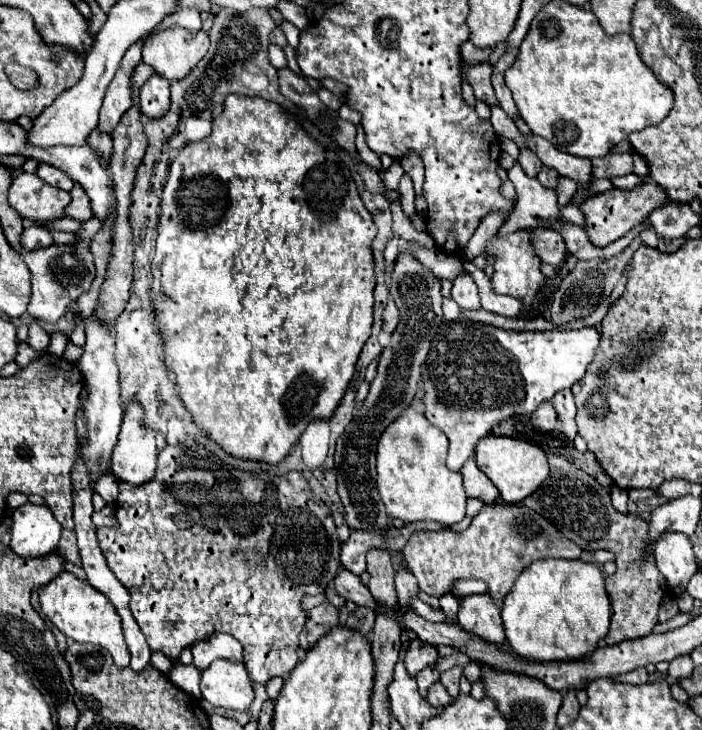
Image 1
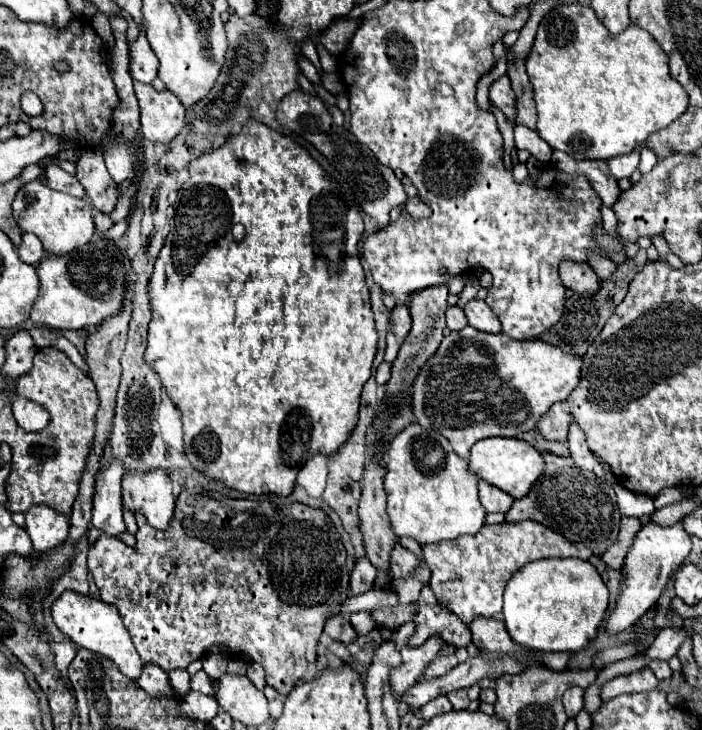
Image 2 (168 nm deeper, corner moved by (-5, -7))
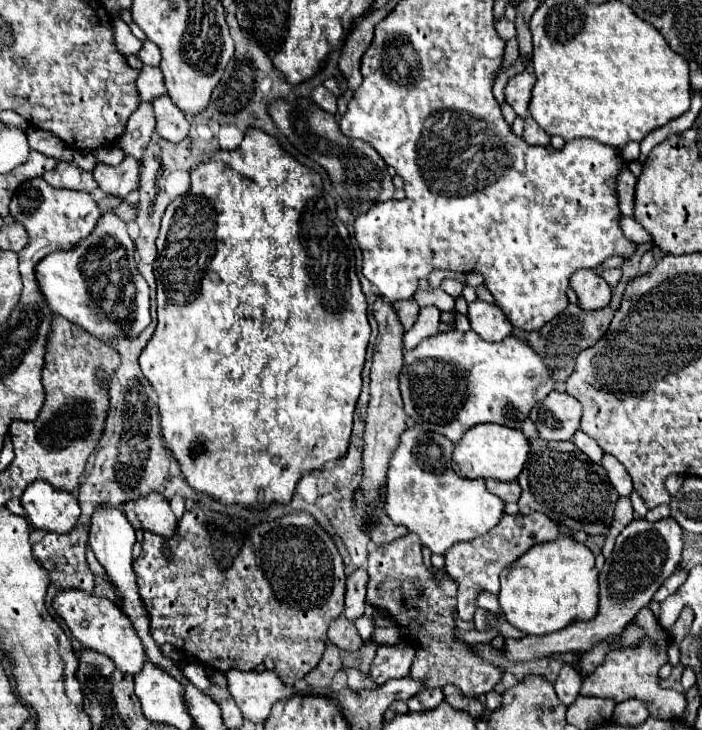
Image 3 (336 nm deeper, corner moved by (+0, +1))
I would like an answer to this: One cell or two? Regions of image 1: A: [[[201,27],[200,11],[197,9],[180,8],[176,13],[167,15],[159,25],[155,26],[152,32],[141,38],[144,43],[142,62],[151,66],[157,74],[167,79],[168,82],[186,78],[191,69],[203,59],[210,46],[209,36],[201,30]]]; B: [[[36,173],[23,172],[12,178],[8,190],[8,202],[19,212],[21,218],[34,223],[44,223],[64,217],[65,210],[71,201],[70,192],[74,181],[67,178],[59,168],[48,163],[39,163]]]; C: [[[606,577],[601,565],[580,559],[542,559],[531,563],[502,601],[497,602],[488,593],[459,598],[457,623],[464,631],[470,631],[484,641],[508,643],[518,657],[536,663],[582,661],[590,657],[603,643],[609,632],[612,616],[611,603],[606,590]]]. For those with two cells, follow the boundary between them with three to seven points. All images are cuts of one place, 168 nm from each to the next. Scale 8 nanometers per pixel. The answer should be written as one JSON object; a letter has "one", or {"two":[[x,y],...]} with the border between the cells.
{"A":{"two":[[200,30],[193,31],[179,25],[172,25],[164,30],[153,33],[144,42]]},"B":{"two":[[36,173],[46,182],[69,192]]},"C":{"two":[[500,602],[501,624],[506,641]]}}

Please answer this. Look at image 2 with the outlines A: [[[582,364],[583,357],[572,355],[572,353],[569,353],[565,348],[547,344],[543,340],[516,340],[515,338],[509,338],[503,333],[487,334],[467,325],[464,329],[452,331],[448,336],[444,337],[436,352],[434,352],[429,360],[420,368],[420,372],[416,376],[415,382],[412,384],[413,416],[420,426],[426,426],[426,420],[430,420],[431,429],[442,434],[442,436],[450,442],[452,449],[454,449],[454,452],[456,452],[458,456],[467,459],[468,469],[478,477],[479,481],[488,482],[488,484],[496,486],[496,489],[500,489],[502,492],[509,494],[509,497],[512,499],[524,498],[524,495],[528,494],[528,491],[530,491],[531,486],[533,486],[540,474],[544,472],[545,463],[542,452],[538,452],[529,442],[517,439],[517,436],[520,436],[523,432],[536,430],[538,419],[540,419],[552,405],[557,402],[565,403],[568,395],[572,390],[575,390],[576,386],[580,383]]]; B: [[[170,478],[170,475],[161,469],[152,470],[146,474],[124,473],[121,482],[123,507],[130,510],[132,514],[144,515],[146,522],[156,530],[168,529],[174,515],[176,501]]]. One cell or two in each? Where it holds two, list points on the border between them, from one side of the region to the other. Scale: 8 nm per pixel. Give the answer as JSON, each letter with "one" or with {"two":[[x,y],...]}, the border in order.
{"A":{"two":[[516,438],[500,435],[484,437],[469,450],[468,458]]},"B":"one"}

